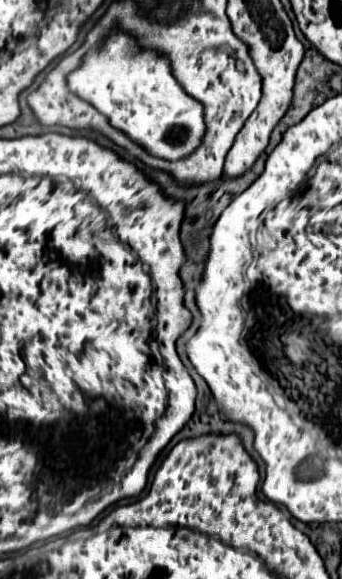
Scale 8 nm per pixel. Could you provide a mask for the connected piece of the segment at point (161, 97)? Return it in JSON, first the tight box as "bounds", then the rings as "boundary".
{"bounds":[66,26,206,162],"boundary":[[[114,26],[112,32],[106,38],[102,38],[98,46],[86,52],[86,56],[82,58],[82,64],[66,76],[66,86],[72,94],[76,94],[78,98],[94,106],[100,114],[104,114],[112,128],[126,134],[134,144],[138,144],[142,150],[146,150],[154,158],[178,162],[190,156],[202,144],[202,138],[206,134],[202,104],[184,92],[184,88],[180,86],[180,82],[174,78],[170,70],[170,60],[156,50],[142,48],[132,34],[120,30],[118,26]]]}

